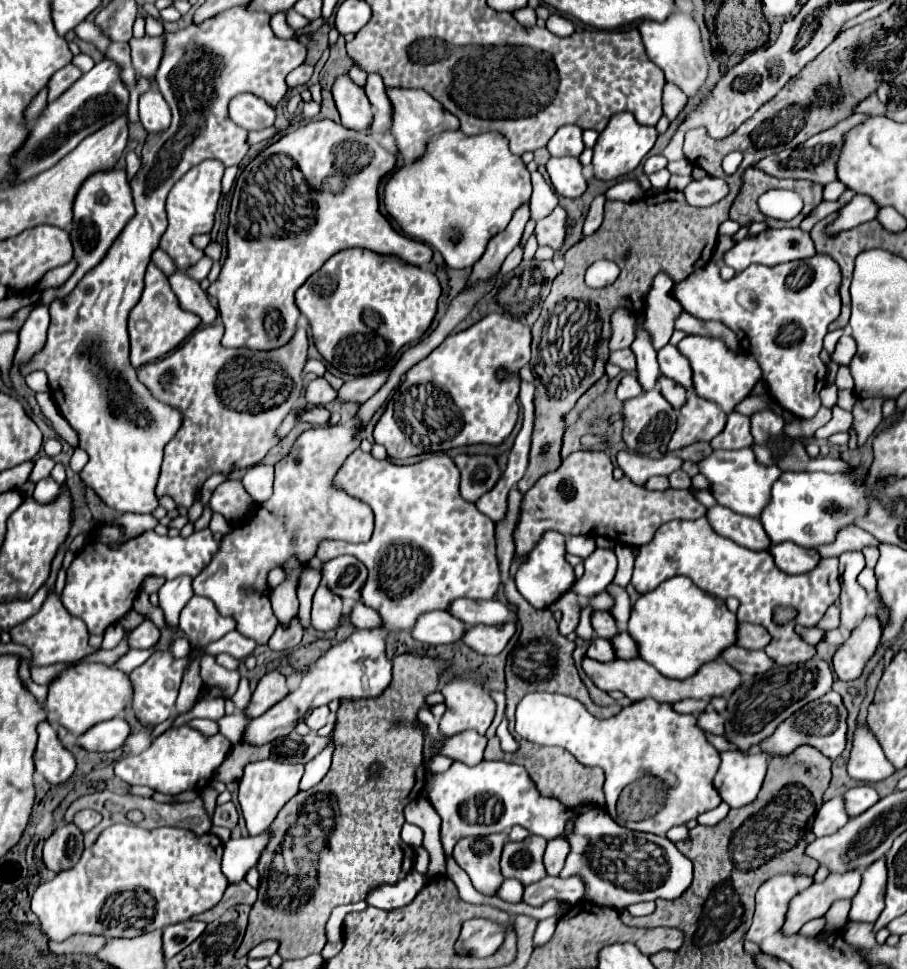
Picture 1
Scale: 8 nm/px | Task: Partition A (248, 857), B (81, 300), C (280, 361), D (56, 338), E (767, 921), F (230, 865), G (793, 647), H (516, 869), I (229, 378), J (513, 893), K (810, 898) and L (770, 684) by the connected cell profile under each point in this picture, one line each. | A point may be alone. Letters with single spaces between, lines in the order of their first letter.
A F
B D
C I
E
G
H
J
K
L

